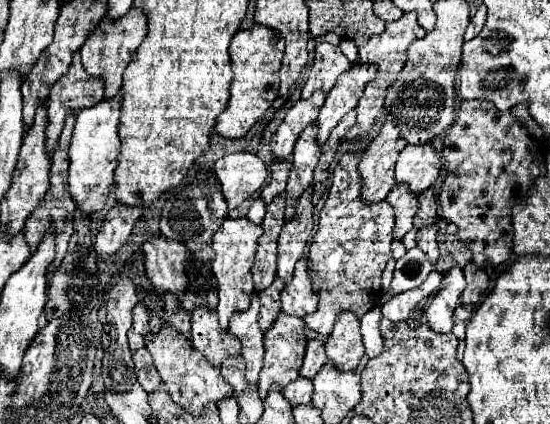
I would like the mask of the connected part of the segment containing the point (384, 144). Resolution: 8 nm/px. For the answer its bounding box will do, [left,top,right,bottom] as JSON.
[359,115,407,205]

